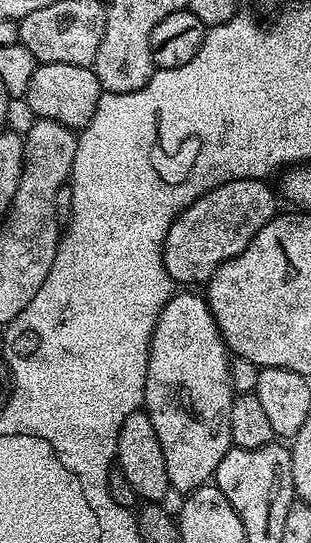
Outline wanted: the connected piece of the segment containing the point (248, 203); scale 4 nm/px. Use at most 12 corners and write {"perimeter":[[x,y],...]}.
{"perimeter":[[261,179],[178,214],[162,246],[175,284],[209,283],[274,219]]}

